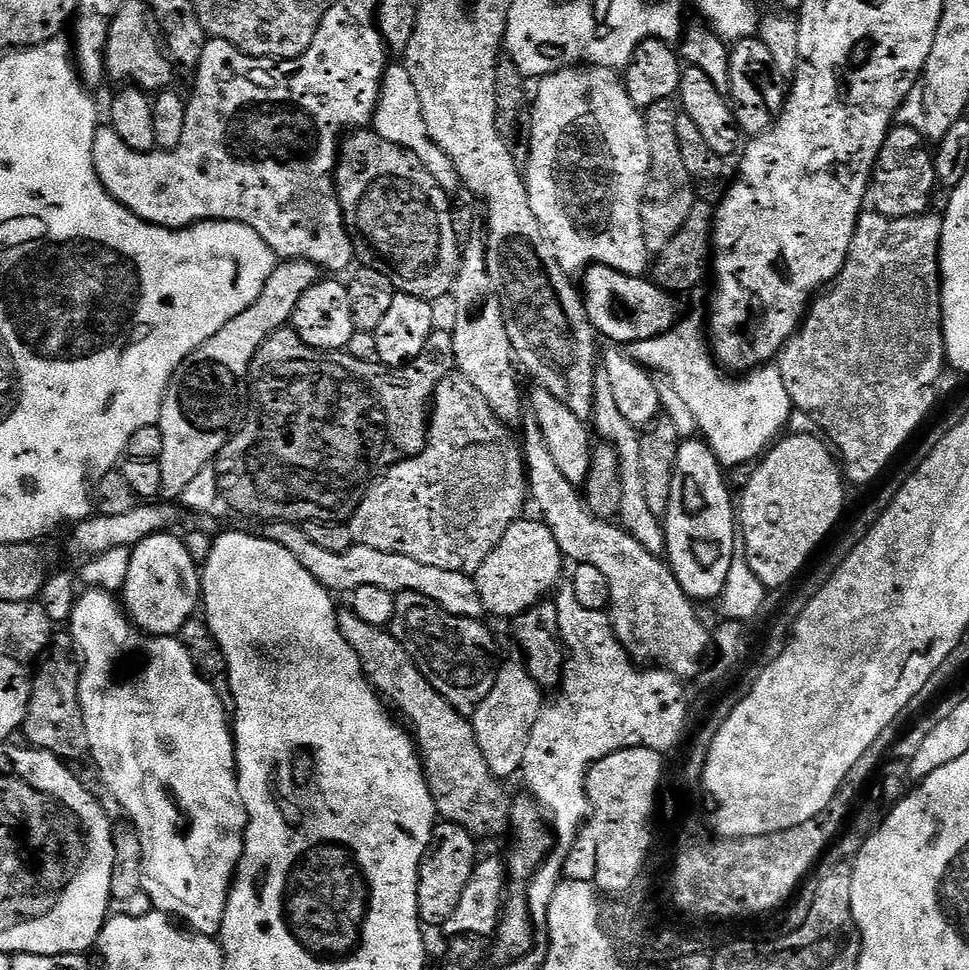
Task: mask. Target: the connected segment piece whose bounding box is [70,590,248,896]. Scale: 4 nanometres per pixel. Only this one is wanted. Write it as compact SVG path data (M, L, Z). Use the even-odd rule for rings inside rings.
M88 590L77 599L75 603L75 608L72 612L72 616L70 619L70 627L72 626L72 636L70 635L71 643L74 645L81 661L82 667L80 670L80 705L82 706L82 718L86 722L86 738L88 739L88 750L90 753L90 760L93 760L96 763L96 768L100 771L100 780L102 783L108 787L108 792L113 796L114 799L117 800L118 803L124 807L124 812L127 819L136 827L138 830L138 834L142 838L142 889L143 891L152 894L155 893L156 889L159 885L162 884L171 884L172 881L176 879L177 875L180 875L180 872L194 872L194 878L196 876L200 876L200 878L204 878L204 884L208 884L212 890L214 890L214 894L216 896L222 896L222 892L227 892L224 886L232 886L232 884L226 884L226 880L233 880L236 874L236 867L239 866L241 858L244 856L244 830L248 827L248 812L244 808L244 803L242 802L242 794L238 790L238 782L239 778L236 777L236 745L234 743L234 732L230 727L230 716L229 713L224 711L222 706L222 702L219 700L218 694L215 693L213 685L209 683L205 677L201 676L199 672L196 671L196 667L194 666L194 662L190 658L190 654L186 650L186 646L180 641L176 636L149 636L140 631L139 628L135 627L131 620L128 619L125 609L123 607L118 606L116 608L116 604L111 595L107 592L101 592L99 590ZM108 664L120 664L120 668L116 668L112 673L108 676ZM191 788L204 788L204 820L160 820L160 812L156 809L156 803L159 800L164 800L167 796L184 796L187 794Z

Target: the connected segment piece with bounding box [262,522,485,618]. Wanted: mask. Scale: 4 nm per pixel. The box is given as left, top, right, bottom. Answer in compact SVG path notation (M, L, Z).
M268 522L263 525L262 535L266 540L273 540L282 545L329 593L344 592L350 594L358 590L358 586L382 586L382 590L390 590L393 594L417 592L450 610L450 614L480 618L485 615L484 603L478 594L475 579L467 572L454 570L438 570L438 566L425 566L415 558L406 558L406 554L386 554L386 550L370 550L370 546L353 544L350 550L342 554L330 554L330 550L322 550L322 546L314 546L310 538L306 538L303 527L299 524L281 524Z

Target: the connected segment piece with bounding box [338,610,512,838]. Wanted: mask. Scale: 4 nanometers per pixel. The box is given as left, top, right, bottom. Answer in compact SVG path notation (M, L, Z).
M351 610L341 611L338 619L342 638L346 638L354 654L358 654L368 683L397 713L400 711L408 719L406 724L412 739L416 742L420 759L424 762L424 777L428 779L432 797L436 800L437 813L447 823L462 826L471 836L477 838L500 836L503 832L505 835L510 828L512 800L504 789L505 785L492 773L490 766L486 766L486 758L482 758L482 750L478 750L478 738L474 738L471 719L465 713L454 710L454 706L450 706L450 702L446 702L444 696L436 693L434 686L422 674L422 670L418 670L414 658L406 654L402 642L398 642L398 638L394 638L387 627L370 626L370 622L364 622Z

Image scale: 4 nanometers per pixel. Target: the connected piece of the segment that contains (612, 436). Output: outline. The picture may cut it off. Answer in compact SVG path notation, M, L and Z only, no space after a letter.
M603 370L597 371L594 382L594 410L590 417L591 427L595 435L605 444L612 444L618 450L618 466L622 474L622 506L618 517L619 527L625 528L646 550L656 555L663 555L666 551L666 538L661 517L650 510L646 502L644 483L642 482L642 461L640 455L641 429L635 428L626 417L618 411L614 393L610 387L610 374Z

